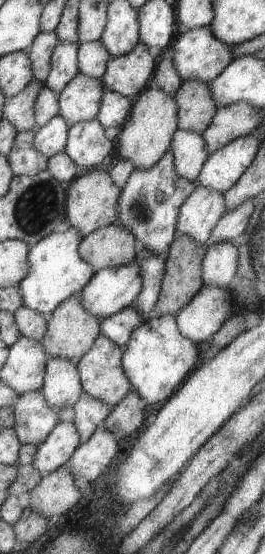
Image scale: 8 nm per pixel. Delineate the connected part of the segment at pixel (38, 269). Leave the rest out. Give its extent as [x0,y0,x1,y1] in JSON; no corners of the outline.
[20,227,97,319]

